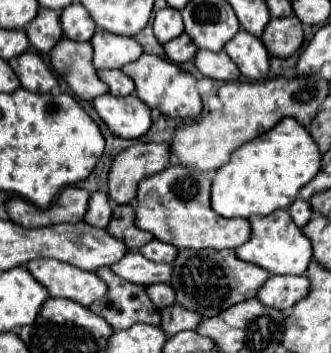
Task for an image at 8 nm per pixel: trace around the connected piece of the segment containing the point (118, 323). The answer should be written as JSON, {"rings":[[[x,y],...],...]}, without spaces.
{"rings":[[[109,267],[97,269],[97,275],[107,283],[109,293],[103,299],[97,299],[91,305],[91,311],[107,319],[107,323],[117,331],[129,329],[135,323],[159,325],[159,309],[147,297],[147,289],[143,285],[121,279]]]}

